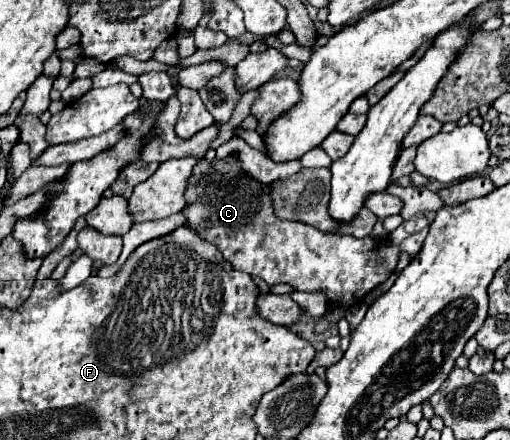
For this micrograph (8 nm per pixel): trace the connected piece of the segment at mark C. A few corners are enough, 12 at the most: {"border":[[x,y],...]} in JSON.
{"border":[[235,155],[201,159],[187,223],[235,269],[363,301],[417,253],[275,217]]}

